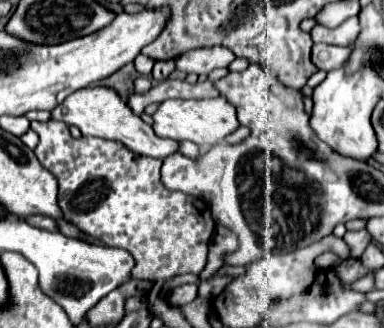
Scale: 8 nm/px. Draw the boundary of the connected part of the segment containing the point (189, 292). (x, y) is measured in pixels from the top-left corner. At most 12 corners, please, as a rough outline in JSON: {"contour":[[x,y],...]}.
{"contour":[[196,284],[174,288],[168,302],[184,306],[196,298]]}

